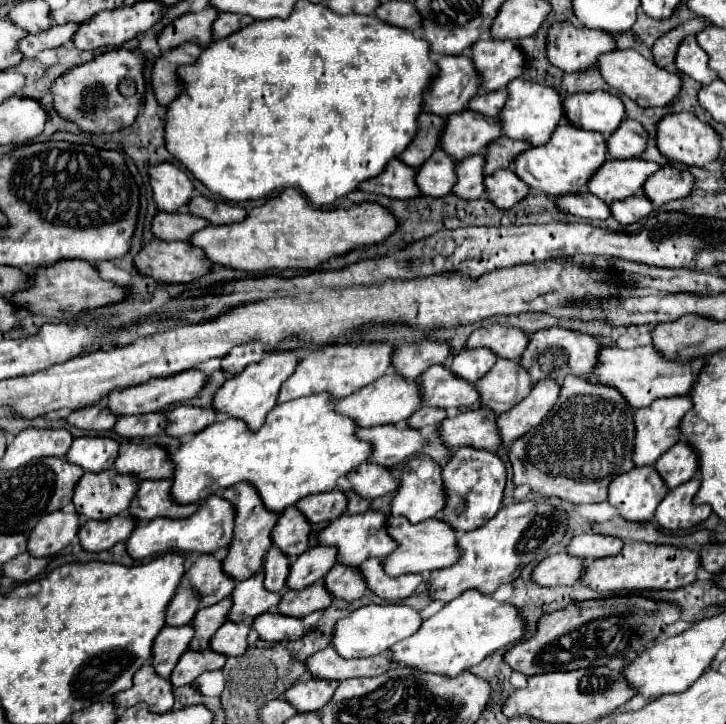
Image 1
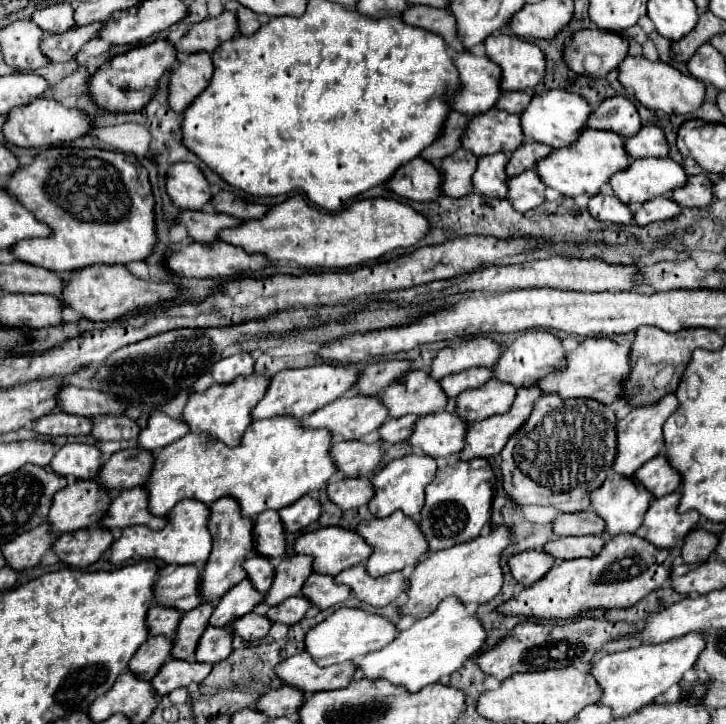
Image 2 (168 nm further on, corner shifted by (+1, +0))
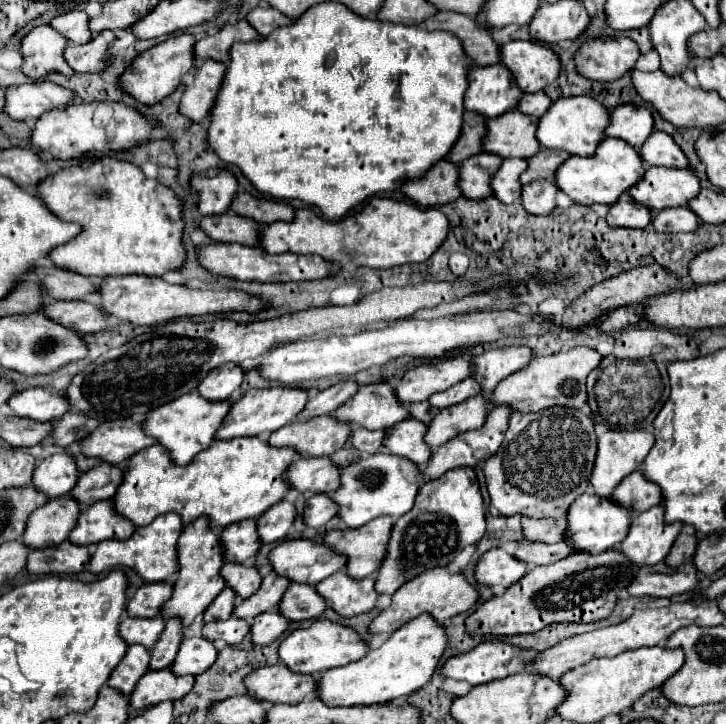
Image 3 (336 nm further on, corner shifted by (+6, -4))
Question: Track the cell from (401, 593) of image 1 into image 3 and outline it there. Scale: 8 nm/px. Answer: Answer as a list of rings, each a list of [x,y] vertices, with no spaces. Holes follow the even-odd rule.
[[[338,571],[338,573],[326,577],[324,581],[320,581],[316,585],[316,591],[326,599],[330,609],[334,613],[338,613],[340,617],[354,617],[354,615],[366,613],[376,605],[376,599],[378,599],[378,593],[374,593],[374,579],[372,577],[364,577],[362,581],[354,581],[352,577],[346,577],[344,571]]]

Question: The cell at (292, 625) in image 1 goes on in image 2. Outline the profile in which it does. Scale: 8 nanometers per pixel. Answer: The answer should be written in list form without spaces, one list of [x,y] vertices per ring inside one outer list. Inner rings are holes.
[[[253,611],[253,613],[247,613],[247,617],[239,617],[239,621],[233,621],[233,631],[241,639],[255,643],[255,641],[261,641],[263,637],[267,637],[271,625],[273,623],[267,621],[265,615],[259,615]]]

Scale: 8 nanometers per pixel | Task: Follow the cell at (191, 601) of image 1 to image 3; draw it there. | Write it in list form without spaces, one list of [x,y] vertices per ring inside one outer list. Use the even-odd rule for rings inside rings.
[[[124,615],[118,625],[118,633],[128,645],[138,643],[138,645],[144,645],[146,649],[154,647],[154,641],[158,641],[162,629],[164,629],[164,621],[160,617],[136,619],[136,617]]]

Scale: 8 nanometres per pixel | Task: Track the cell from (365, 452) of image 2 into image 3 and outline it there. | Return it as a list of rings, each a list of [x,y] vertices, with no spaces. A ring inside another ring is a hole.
[[[298,457],[284,473],[290,489],[298,493],[326,493],[338,487],[338,467],[330,463],[328,457]]]

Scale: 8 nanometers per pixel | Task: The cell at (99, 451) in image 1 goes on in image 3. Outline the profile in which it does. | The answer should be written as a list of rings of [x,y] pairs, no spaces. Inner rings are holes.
[[[52,455],[40,461],[32,475],[32,485],[50,499],[70,493],[78,481],[78,471],[72,455]]]

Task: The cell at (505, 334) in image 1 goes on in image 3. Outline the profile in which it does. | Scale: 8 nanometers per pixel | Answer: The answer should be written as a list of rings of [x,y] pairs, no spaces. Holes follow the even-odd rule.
[[[452,357],[440,365],[422,365],[406,371],[400,381],[394,383],[394,391],[400,403],[416,403],[428,399],[432,393],[444,391],[458,381],[470,377],[470,357]]]

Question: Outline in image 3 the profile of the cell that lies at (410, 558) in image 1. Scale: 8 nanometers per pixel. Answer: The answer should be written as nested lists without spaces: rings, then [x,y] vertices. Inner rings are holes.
[[[378,517],[362,525],[362,529],[326,531],[322,543],[338,555],[346,557],[346,569],[350,577],[362,579],[376,573],[382,561],[382,553],[386,553],[390,525],[390,517]]]

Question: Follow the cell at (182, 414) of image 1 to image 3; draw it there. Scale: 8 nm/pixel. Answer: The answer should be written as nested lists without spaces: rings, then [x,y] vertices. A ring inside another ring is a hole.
[[[132,419],[102,421],[80,441],[80,449],[86,457],[98,457],[110,465],[122,465],[126,463],[126,457],[150,445],[154,445],[152,437],[146,437]]]

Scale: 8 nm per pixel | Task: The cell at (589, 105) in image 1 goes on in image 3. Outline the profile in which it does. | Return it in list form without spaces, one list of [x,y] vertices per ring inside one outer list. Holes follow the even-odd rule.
[[[622,105],[612,111],[606,135],[618,137],[630,143],[632,147],[640,149],[652,135],[652,131],[654,131],[654,117],[646,107]]]

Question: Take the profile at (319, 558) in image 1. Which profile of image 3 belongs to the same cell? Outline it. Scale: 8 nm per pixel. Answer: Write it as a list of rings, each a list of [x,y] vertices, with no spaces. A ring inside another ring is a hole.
[[[270,571],[262,579],[260,589],[252,597],[236,603],[232,615],[238,619],[254,619],[260,613],[276,609],[278,601],[282,599],[282,593],[286,591],[288,585],[290,585],[290,581],[286,581],[286,577],[278,577],[274,571]]]

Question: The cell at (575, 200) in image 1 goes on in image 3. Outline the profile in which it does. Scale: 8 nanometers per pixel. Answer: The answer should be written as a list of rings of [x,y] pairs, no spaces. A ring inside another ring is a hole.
[[[628,193],[618,199],[618,205],[610,205],[608,223],[612,227],[638,227],[646,229],[652,225],[652,211],[640,203],[636,203]]]

